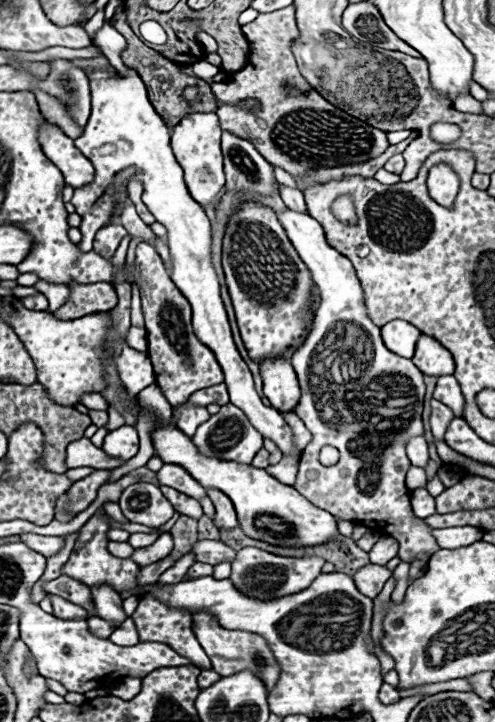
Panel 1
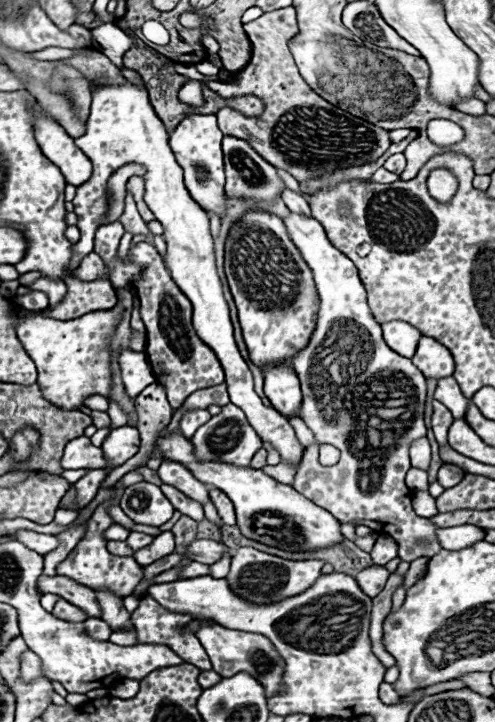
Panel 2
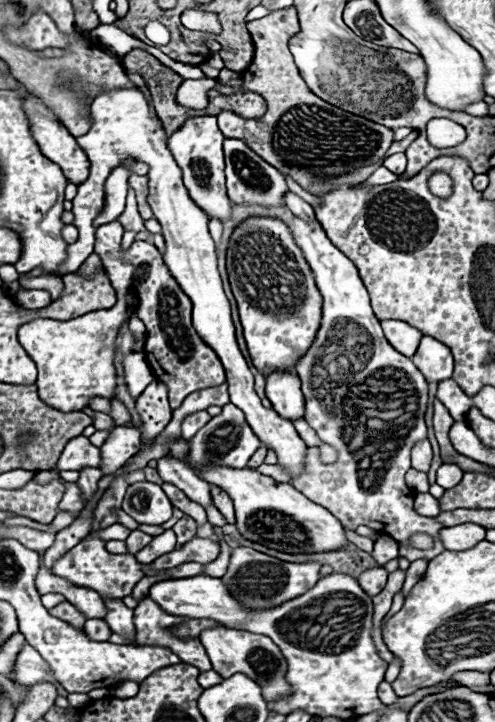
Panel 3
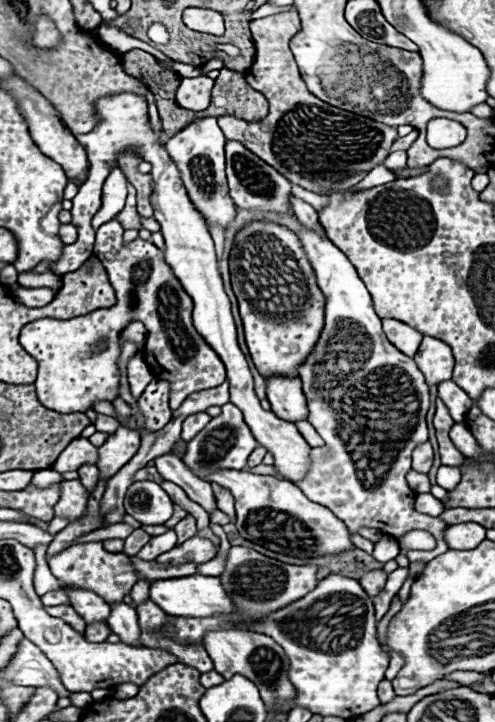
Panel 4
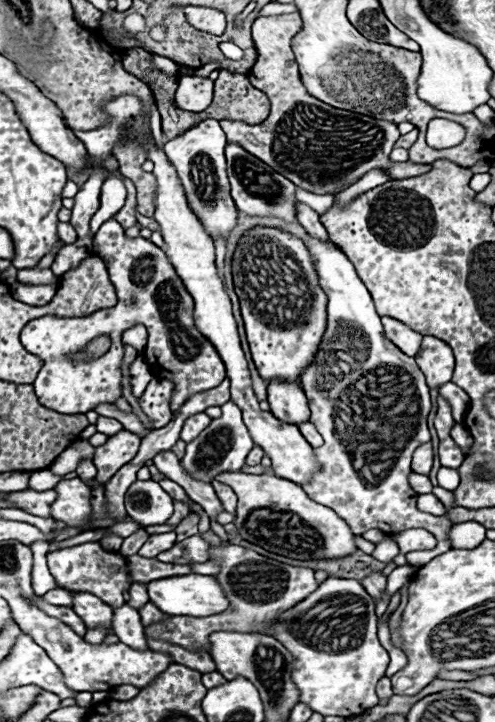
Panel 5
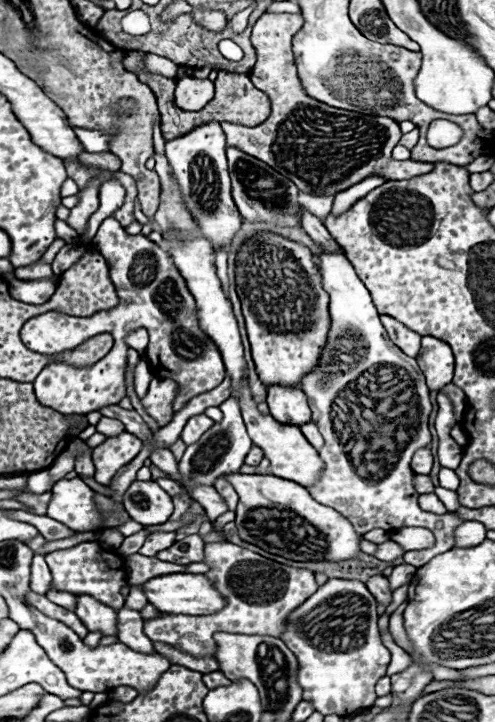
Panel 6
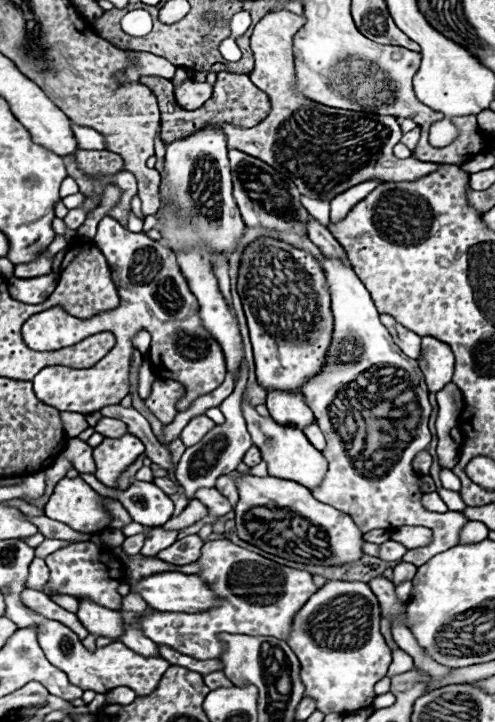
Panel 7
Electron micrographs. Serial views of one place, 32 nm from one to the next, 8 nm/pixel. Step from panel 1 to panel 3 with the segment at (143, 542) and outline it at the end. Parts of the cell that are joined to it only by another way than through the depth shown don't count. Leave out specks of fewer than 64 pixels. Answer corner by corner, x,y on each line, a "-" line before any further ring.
132,530
132,534
126,538
128,554
136,554
136,552
138,552
138,550
142,550
150,540
152,540
152,536
150,536
150,534
144,534
142,530

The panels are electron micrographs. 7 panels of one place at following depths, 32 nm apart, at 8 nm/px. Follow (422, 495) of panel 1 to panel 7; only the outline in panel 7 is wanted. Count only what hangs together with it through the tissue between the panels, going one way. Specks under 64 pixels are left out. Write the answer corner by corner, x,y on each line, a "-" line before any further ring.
438,492
424,494
424,496
422,496
422,504
426,506
426,510
432,510
432,512
446,512
446,510
448,510
448,506
444,504
444,500
440,498

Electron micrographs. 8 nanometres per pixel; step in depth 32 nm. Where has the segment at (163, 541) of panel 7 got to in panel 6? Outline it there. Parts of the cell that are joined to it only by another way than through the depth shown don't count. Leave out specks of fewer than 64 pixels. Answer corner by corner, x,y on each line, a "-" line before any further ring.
150,532
144,546
140,548
142,556
156,556
160,550
166,550
176,542
176,532

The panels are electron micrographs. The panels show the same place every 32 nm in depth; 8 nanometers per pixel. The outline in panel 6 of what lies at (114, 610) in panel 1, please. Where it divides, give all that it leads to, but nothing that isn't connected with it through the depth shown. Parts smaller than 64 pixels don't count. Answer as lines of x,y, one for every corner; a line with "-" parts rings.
120,608
118,612
118,640
124,642
132,650
140,650
142,654
154,654
154,646
148,636
142,632
142,616
136,610

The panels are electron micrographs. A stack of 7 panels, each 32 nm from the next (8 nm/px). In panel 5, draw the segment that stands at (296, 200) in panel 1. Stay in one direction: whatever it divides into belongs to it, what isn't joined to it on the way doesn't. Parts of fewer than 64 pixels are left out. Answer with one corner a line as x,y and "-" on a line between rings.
296,204
296,208
298,208
298,222
304,226
304,230
314,238
320,238
322,242
330,242
328,232
320,222
320,216
314,210
310,210
306,204

